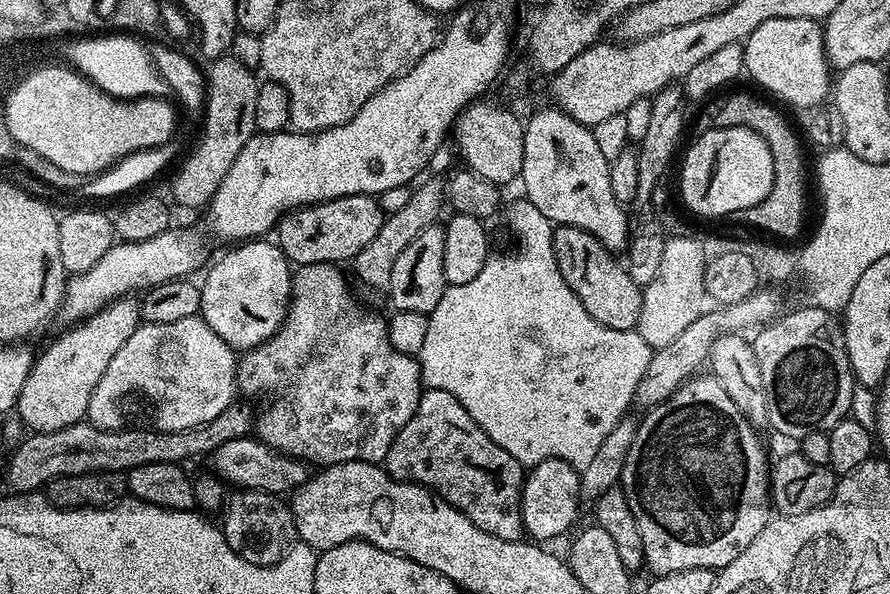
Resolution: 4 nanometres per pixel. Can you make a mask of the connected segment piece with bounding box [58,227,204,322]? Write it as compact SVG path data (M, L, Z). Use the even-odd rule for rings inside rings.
M178 228L158 234L158 238L146 238L146 242L117 242L90 270L75 273L65 283L59 319L82 322L113 300L136 294L132 292L140 294L159 284L191 277L204 260L204 244L190 229Z

